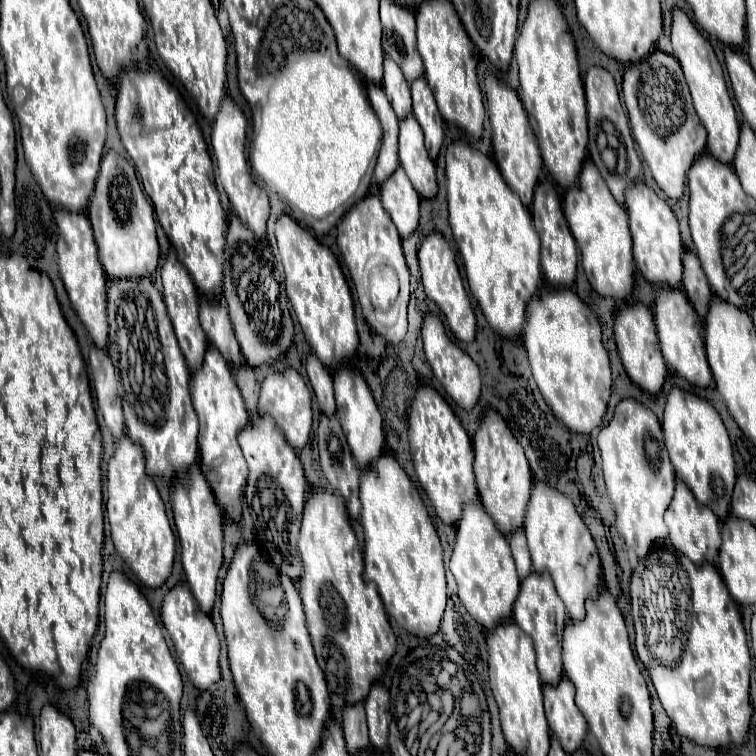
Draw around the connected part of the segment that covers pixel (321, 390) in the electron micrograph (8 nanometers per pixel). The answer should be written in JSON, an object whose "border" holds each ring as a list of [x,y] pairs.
{"border":[[[310,353],[308,361],[306,361],[306,371],[308,371],[308,379],[310,379],[310,385],[314,389],[320,411],[324,415],[332,417],[334,411],[336,411],[336,405],[334,405],[334,391],[332,391],[330,371],[318,361],[318,357],[314,357],[314,353]]]}

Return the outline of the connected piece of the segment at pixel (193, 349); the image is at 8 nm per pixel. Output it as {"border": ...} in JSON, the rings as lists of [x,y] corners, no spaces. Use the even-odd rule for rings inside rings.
{"border":[[[170,249],[160,273],[162,273],[162,285],[164,285],[164,303],[168,307],[168,315],[174,325],[174,333],[178,337],[178,345],[184,353],[184,359],[186,359],[186,365],[190,367],[190,371],[196,371],[202,365],[204,353],[208,347],[206,333],[202,333],[202,327],[198,321],[198,291],[194,289],[192,277],[186,273],[186,267],[178,261],[174,249]]]}

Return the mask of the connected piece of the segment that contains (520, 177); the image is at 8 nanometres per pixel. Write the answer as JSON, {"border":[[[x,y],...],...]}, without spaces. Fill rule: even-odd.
{"border":[[[492,73],[484,79],[484,93],[486,93],[486,107],[492,125],[492,147],[494,147],[494,161],[504,177],[504,181],[518,193],[520,201],[528,207],[532,203],[534,185],[538,181],[542,169],[542,157],[538,153],[538,143],[534,141],[532,127],[528,125],[526,111],[522,109],[522,101],[508,85],[500,83]]]}

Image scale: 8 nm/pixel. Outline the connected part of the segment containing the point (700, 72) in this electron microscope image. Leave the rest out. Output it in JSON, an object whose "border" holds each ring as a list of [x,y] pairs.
{"border":[[[674,9],[674,17],[672,17],[672,47],[674,47],[674,57],[680,61],[686,83],[690,87],[694,109],[696,109],[702,125],[708,131],[706,149],[714,159],[730,165],[734,159],[736,147],[738,147],[738,121],[736,121],[736,111],[734,111],[732,99],[726,89],[724,73],[714,55],[712,45],[700,35],[700,31],[692,25],[688,15],[680,9]]]}

